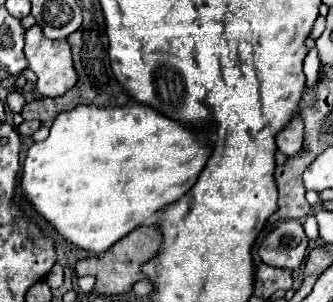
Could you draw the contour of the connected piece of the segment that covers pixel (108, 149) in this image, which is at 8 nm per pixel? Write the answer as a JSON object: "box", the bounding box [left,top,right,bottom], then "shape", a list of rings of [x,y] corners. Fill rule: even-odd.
{"box":[19,104,215,254],"shape":[[[141,104],[123,108],[75,108],[53,120],[51,132],[45,140],[31,144],[19,184],[25,200],[55,228],[59,236],[77,248],[99,254],[109,250],[145,218],[179,200],[203,170],[213,140],[215,132],[195,132]]]}

